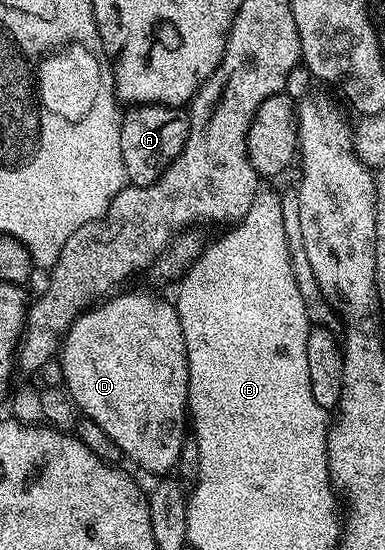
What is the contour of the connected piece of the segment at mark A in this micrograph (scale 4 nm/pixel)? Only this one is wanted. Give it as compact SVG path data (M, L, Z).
M161 103L129 106L120 120L122 161L126 165L128 183L133 187L145 187L156 182L157 177L182 153L187 136L188 116L181 108Z

